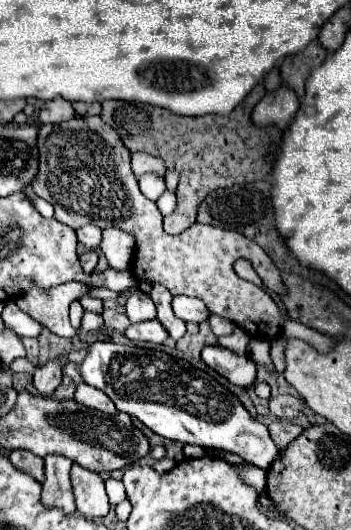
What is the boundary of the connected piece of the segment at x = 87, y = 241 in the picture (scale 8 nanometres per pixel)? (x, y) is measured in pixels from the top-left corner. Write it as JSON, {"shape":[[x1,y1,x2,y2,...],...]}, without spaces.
{"shape":[[85,225,81,229,77,229,77,239,79,243,83,243,87,249,95,249,101,245,103,239,103,229,95,227,95,225]]}

